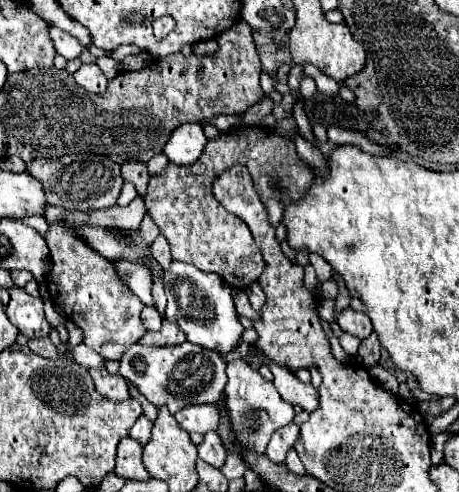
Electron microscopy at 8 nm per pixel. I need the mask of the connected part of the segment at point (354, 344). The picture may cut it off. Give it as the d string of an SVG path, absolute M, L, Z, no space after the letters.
M342 333L342 335L340 335L340 345L342 345L342 349L344 349L346 353L356 355L360 341L358 341L356 337L352 337L352 335L344 335L344 333Z

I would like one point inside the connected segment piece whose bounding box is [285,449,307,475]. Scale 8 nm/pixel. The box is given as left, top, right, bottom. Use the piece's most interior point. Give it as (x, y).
(292, 461)

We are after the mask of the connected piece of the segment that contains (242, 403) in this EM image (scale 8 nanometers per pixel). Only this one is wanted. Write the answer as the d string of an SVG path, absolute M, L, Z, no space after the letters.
M238 359L234 363L228 363L226 373L228 373L226 411L228 411L228 417L232 421L234 437L238 439L238 443L240 443L242 449L252 449L252 451L264 453L272 431L276 431L276 429L292 423L292 419L294 419L294 407L290 403L286 403L278 395L276 387L270 381L266 381L256 369L248 367L246 361Z

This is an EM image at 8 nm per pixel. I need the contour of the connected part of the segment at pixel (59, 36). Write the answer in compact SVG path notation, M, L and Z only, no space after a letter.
M50 27L50 35L52 35L52 41L54 41L54 47L56 47L56 53L60 53L64 59L76 59L80 57L80 51L82 51L82 45L78 39L74 39L70 33L62 31L62 29L56 29L56 27Z

